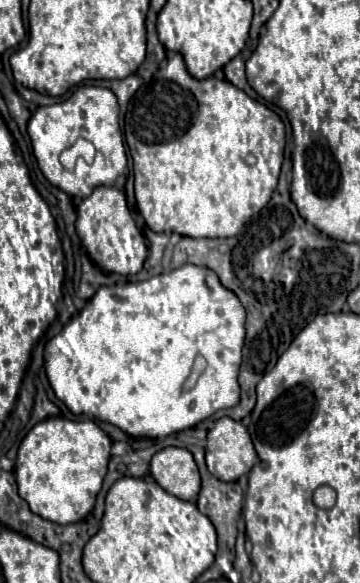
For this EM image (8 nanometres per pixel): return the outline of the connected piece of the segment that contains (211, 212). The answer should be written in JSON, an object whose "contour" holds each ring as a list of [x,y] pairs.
{"contour":[[[173,54],[131,98],[125,114],[125,140],[133,158],[137,208],[153,232],[231,238],[271,200],[283,164],[285,126],[273,110],[249,98],[231,82],[213,76],[195,80],[187,72],[183,56]]]}

